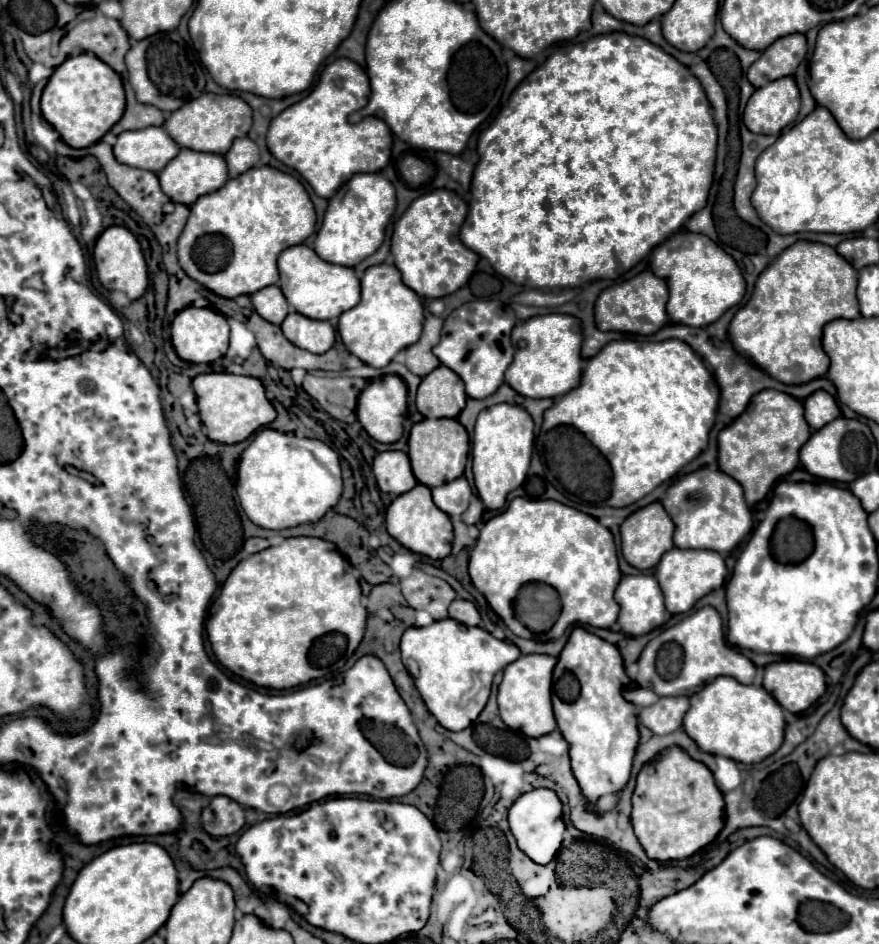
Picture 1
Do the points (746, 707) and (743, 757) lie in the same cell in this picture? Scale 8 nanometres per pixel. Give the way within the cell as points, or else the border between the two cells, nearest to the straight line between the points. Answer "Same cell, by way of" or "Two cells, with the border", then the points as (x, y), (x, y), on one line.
Same cell, by way of (747, 732)

